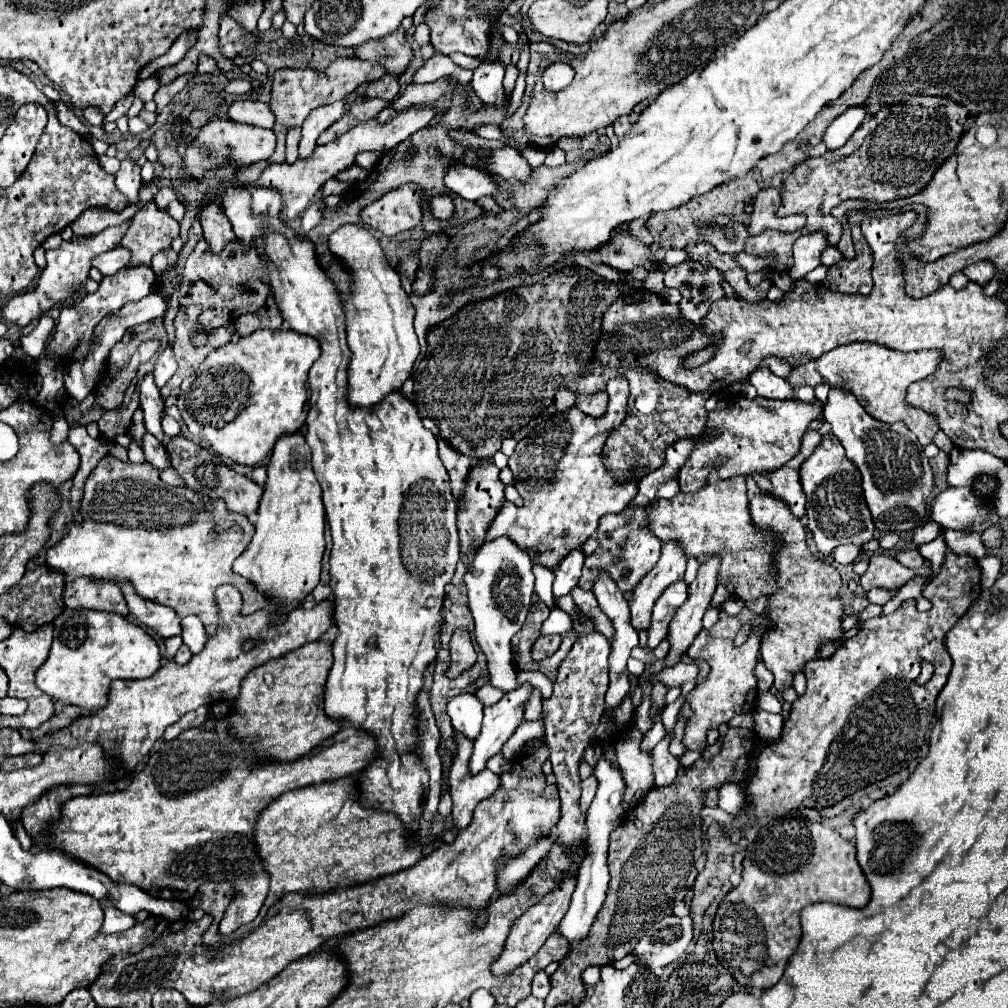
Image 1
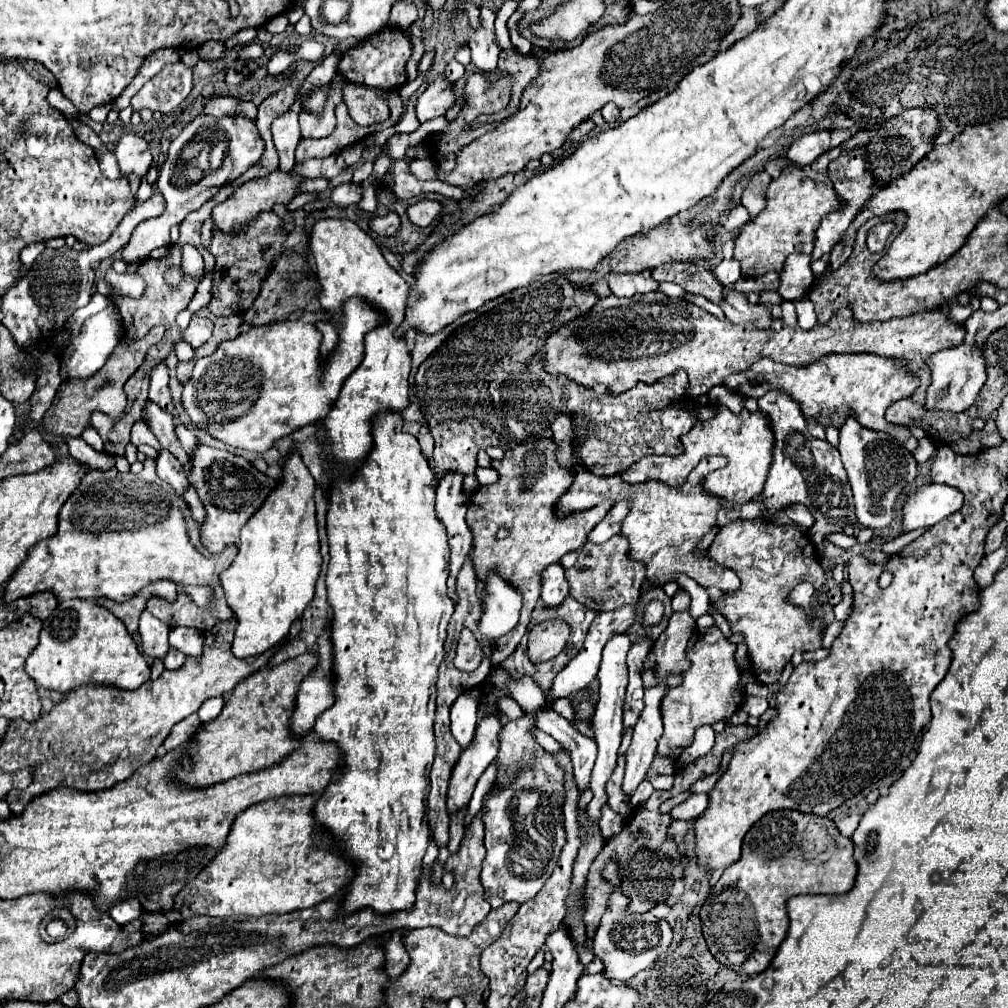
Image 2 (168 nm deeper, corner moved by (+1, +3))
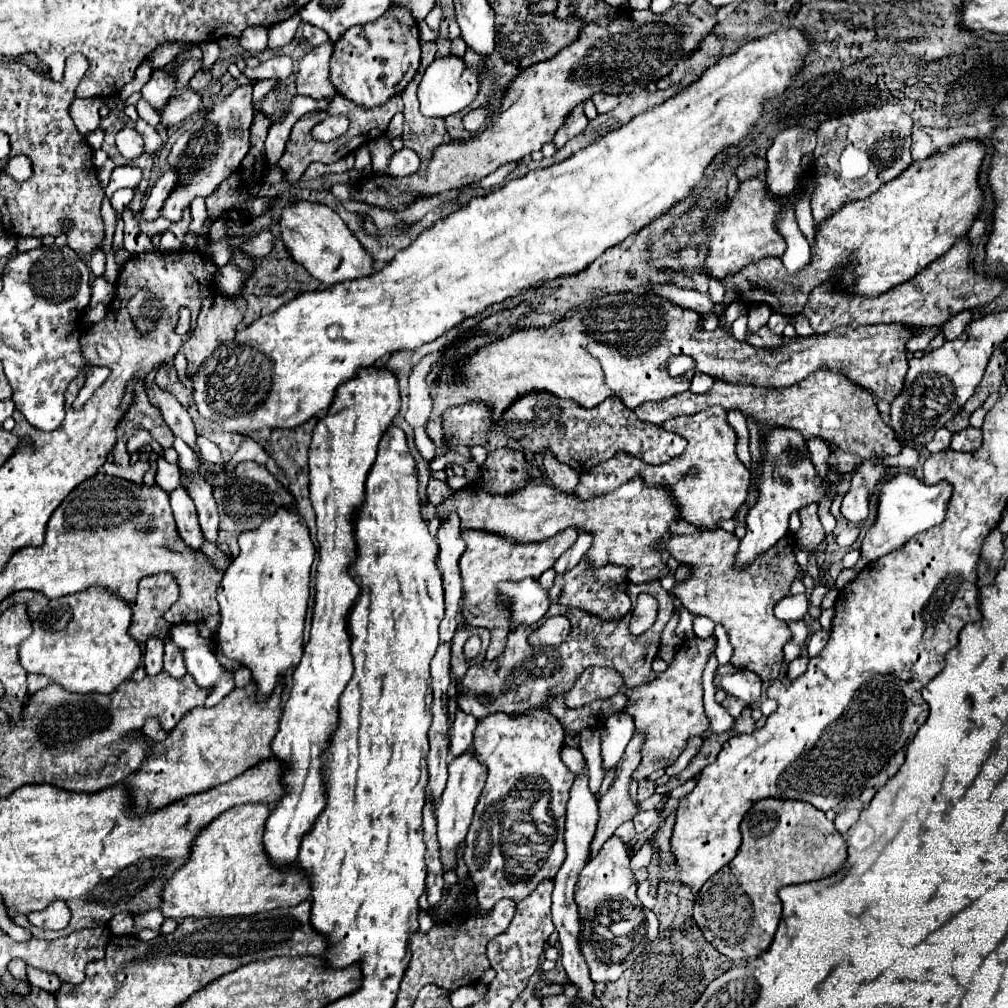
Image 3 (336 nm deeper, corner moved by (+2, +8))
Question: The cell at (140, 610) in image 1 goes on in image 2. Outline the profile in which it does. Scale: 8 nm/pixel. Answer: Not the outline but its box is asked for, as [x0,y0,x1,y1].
[138,609,170,657]

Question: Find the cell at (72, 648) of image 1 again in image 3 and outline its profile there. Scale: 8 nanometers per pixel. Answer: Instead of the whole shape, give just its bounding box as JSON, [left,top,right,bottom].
[19,586,141,694]

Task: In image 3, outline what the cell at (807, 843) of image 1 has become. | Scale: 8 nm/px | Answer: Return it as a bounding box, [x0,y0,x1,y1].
[693,798,847,962]

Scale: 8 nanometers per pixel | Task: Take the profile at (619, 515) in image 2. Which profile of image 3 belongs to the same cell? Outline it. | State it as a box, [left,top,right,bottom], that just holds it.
[553,532,591,574]

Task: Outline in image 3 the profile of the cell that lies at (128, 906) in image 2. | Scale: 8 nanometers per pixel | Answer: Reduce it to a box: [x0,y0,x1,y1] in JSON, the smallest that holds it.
[109,912,133,936]

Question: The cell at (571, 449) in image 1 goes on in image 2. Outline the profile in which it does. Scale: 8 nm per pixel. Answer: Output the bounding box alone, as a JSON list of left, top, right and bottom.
[468,437,614,665]

